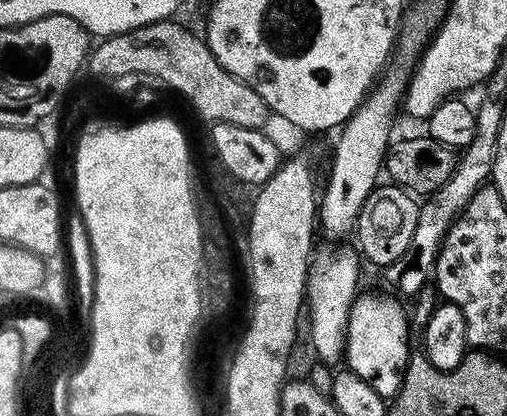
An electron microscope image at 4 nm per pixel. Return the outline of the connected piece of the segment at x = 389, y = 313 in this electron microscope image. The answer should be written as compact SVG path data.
M359 294L350 307L350 321L346 327L345 363L349 371L364 378L364 382L368 382L368 386L372 386L376 394L393 398L398 395L402 374L406 371L406 361L412 355L410 344L406 341L409 336L406 312L396 301L389 300L386 296Z

